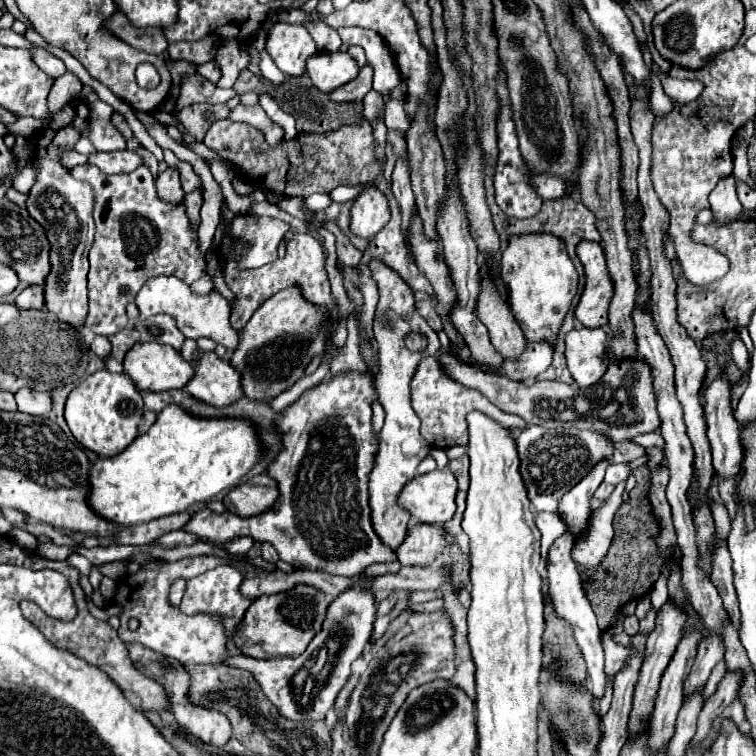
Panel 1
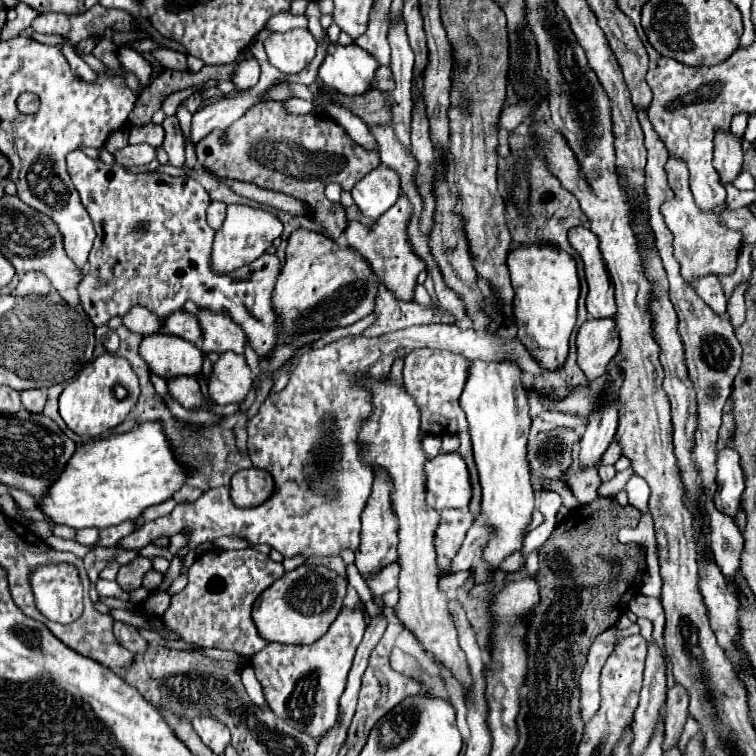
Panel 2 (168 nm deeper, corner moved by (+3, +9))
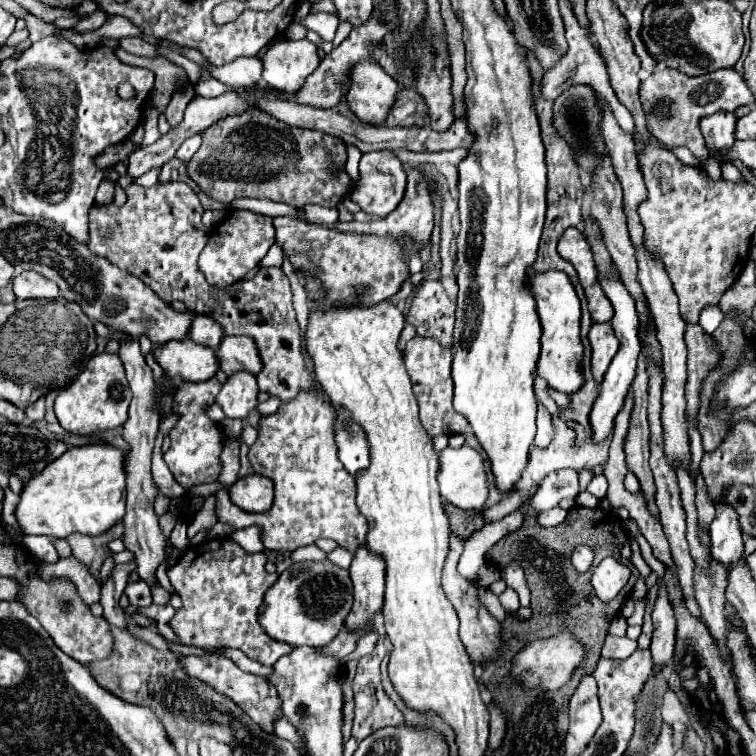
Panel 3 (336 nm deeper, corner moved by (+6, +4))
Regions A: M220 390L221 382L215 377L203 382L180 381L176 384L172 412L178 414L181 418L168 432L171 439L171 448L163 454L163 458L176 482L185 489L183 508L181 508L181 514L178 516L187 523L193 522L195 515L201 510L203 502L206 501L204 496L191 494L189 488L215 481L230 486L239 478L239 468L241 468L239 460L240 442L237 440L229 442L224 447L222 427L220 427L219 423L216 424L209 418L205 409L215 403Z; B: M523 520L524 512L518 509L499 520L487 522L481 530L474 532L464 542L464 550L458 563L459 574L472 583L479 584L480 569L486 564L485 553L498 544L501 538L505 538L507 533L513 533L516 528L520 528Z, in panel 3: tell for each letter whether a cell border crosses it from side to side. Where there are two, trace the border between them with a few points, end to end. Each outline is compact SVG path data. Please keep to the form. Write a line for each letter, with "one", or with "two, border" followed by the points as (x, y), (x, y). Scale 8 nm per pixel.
A: two, border (223, 446), (219, 457), (221, 470), (217, 478), (218, 480)
B: one

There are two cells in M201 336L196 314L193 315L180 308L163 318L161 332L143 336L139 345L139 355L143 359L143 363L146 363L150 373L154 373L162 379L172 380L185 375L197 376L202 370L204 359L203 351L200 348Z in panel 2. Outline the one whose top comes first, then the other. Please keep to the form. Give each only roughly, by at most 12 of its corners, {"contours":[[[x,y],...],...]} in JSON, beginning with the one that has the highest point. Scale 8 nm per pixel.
{"contours":[[[182,308],[163,318],[161,332],[201,344],[196,314]],[[163,332],[143,336],[139,355],[167,380],[197,376],[200,346]]]}

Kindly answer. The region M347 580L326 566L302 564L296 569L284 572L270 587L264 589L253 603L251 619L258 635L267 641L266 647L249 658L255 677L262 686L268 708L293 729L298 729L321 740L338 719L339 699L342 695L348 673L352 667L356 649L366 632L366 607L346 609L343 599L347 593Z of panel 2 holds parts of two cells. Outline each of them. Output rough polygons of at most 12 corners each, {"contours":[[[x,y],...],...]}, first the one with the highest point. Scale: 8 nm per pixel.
{"contours":[[[326,566],[284,572],[253,603],[267,642],[320,639],[347,580]],[[339,611],[314,643],[249,658],[268,708],[321,740],[366,632]]]}

